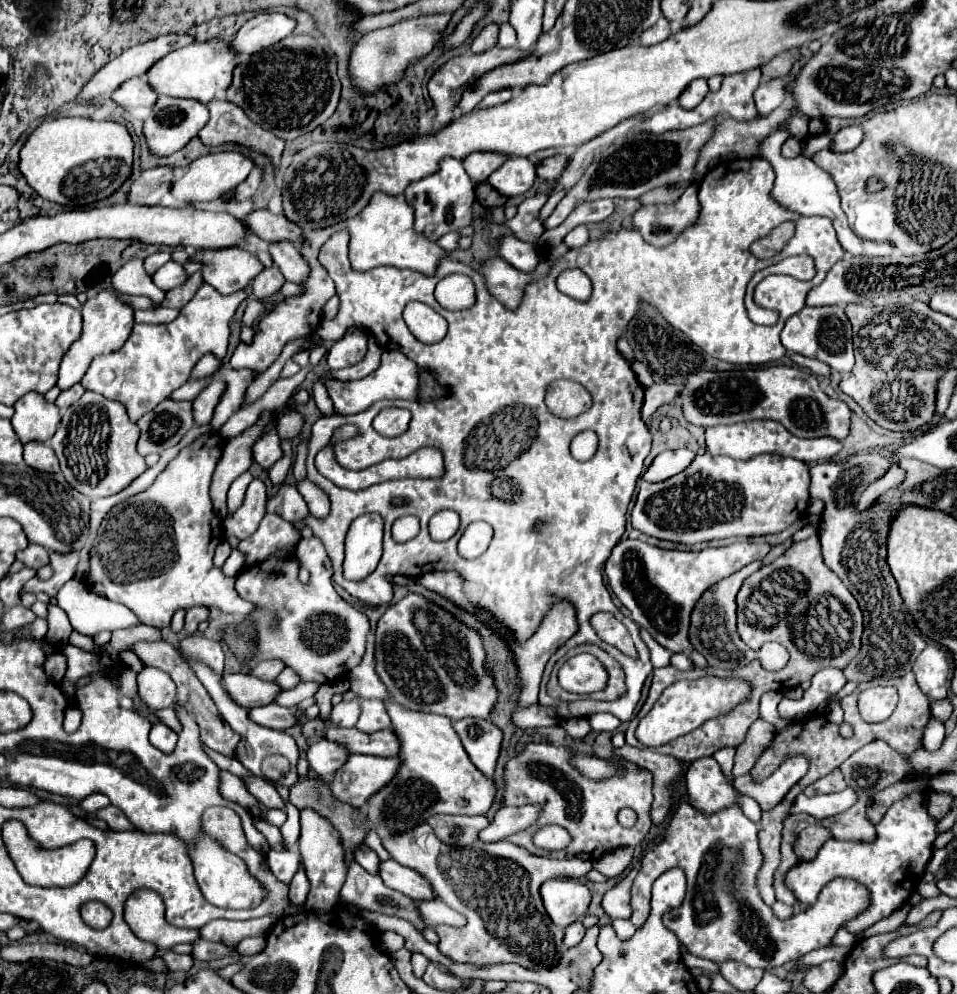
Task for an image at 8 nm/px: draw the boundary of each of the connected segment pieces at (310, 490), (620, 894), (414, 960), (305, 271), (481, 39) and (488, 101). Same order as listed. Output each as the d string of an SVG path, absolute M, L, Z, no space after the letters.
M303 480L303 482L297 484L297 490L303 494L311 514L315 514L317 518L325 518L329 514L329 500L327 500L327 494L321 488L317 488L309 480Z
M635 863L634 868L617 886L613 886L611 890L607 890L607 894L603 898L603 910L611 918L630 918L632 912L630 907L630 890L640 867L639 863Z
M415 952L415 954L411 956L411 964L413 964L413 972L415 972L415 976L421 978L423 972L425 972L425 968L427 968L427 964L429 964L429 960L427 960L423 954Z
M273 242L269 244L269 252L273 262L279 266L281 274L289 282L301 284L301 280L307 280L309 276L309 264L303 260L299 248L295 248L293 242Z
M489 24L489 26L483 28L481 34L473 40L471 52L473 52L473 54L481 54L481 52L497 46L497 36L499 36L499 26L497 26L497 24Z
M505 88L505 90L499 90L499 92L487 94L487 96L481 100L479 108L489 108L489 106L503 104L503 102L507 102L507 100L511 100L511 98L513 98L513 92L515 92L515 90L509 90L509 88Z

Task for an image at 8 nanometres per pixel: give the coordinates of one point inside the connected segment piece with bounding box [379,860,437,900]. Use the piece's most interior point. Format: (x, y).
(400, 878)

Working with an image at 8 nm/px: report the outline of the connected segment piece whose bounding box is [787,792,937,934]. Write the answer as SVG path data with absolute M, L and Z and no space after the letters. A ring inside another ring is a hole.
M915 792L909 798L893 804L883 816L883 820L877 824L875 842L865 844L827 840L811 862L799 862L799 866L791 868L791 872L787 874L787 884L795 892L797 900L807 906L815 904L821 888L833 878L853 878L865 884L871 892L871 906L867 912L863 912L863 916L857 916L845 924L845 930L849 930L851 934L861 934L877 920L901 908L909 894L917 888L925 866L933 854L931 844L937 838L937 822L927 812L927 798L927 792L925 796L923 792Z

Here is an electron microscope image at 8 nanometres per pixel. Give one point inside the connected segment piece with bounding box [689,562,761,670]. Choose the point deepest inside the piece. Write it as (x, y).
(713, 633)

